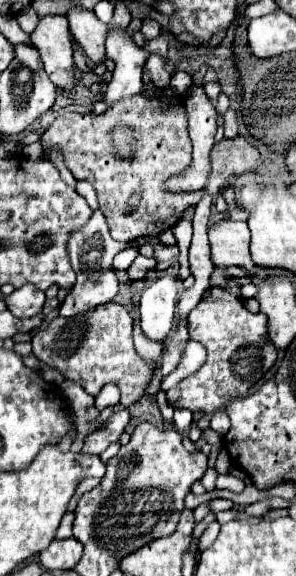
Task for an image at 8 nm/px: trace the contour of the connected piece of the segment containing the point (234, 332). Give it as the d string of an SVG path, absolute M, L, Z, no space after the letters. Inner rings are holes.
M211 287L189 313L189 335L193 341L203 343L207 361L195 375L185 377L167 391L167 399L175 409L215 413L225 401L241 397L243 391L251 391L277 359L277 349L267 337L267 317L263 313L249 313L239 297L221 287Z

